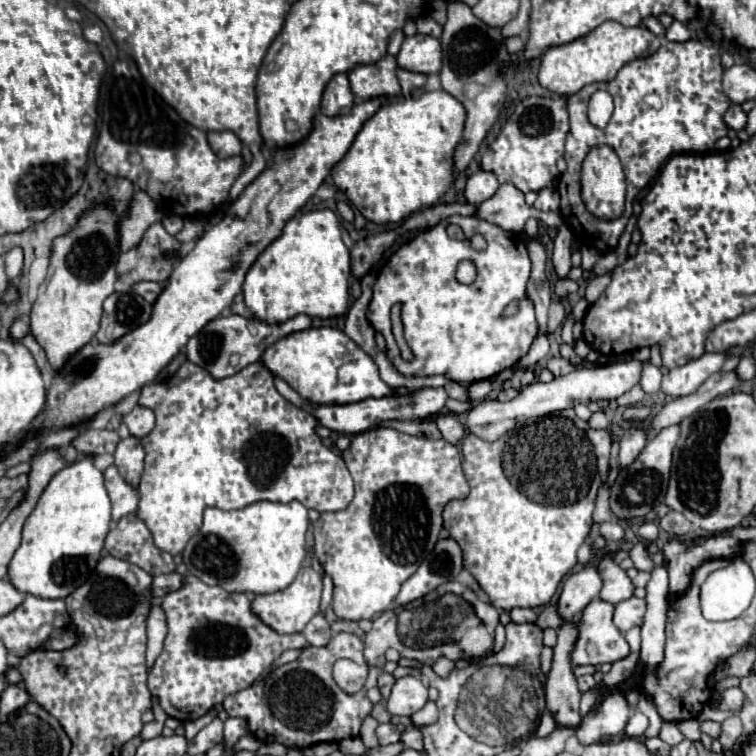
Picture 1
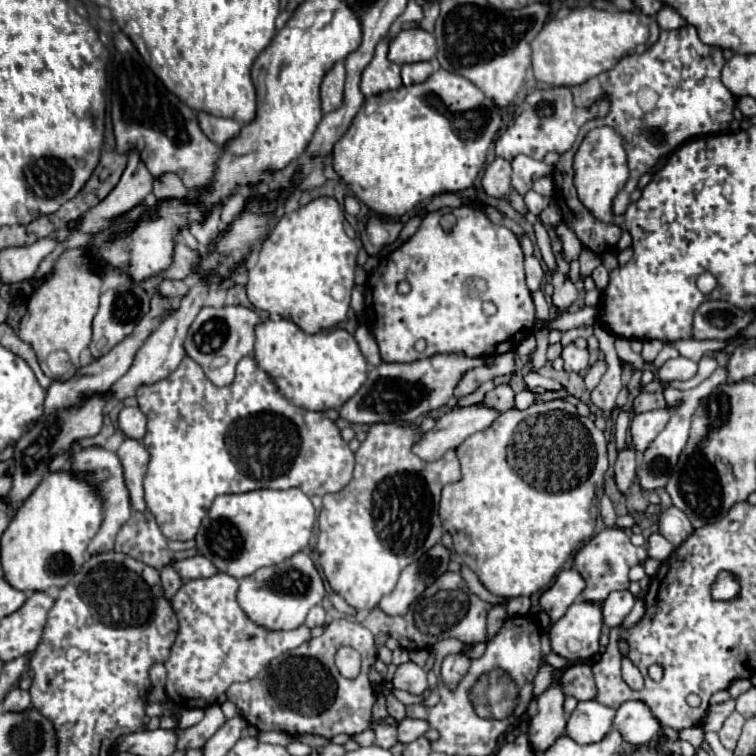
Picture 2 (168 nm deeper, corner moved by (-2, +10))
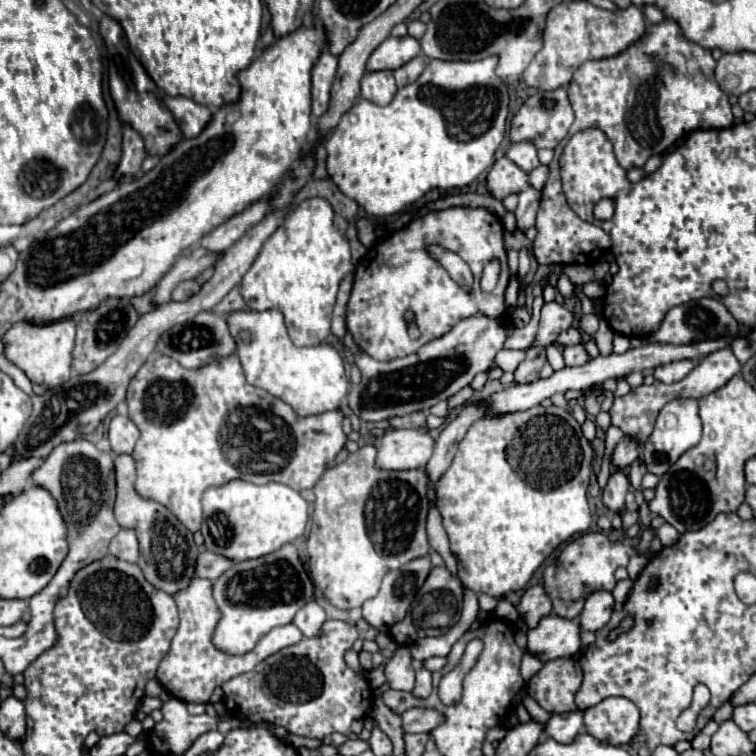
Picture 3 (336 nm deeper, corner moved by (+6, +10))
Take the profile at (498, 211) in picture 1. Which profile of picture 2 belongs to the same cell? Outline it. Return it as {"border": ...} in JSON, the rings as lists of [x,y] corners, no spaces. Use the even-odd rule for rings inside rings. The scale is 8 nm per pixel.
{"border":[[[519,155],[519,157],[513,159],[511,185],[513,185],[513,189],[515,189],[519,195],[525,195],[525,193],[531,189],[535,177],[537,177],[537,179],[539,179],[539,177],[545,177],[545,175],[549,175],[551,171],[553,171],[553,169],[551,169],[547,163]]]}

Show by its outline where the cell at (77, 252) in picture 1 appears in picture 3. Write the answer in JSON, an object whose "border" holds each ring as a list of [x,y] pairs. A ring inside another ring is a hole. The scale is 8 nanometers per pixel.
{"border":[[[63,319],[51,325],[35,327],[31,323],[15,323],[5,335],[3,335],[3,345],[5,345],[5,357],[17,365],[29,379],[31,383],[39,383],[47,389],[55,389],[69,381],[71,375],[71,349],[75,345],[75,321],[73,319]]]}

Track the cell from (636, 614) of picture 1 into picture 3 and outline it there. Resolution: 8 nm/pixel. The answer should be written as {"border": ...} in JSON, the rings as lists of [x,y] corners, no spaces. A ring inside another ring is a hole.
{"border":[[[595,591],[587,597],[585,607],[579,615],[579,627],[581,631],[599,631],[613,613],[613,595],[609,591]]]}

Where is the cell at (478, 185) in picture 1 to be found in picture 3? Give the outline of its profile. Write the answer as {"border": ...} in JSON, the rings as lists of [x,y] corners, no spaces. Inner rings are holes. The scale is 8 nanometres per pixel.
{"border":[[[499,157],[487,175],[487,189],[499,201],[503,201],[511,193],[521,193],[527,185],[529,175],[507,157]]]}

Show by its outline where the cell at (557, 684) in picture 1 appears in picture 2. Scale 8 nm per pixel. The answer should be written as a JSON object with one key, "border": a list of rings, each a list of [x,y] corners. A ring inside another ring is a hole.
{"border":[[[559,681],[551,683],[537,697],[539,711],[529,723],[529,737],[531,741],[535,741],[535,749],[539,749],[539,753],[549,749],[555,743],[555,739],[559,739],[565,733],[567,715],[563,703],[565,703],[565,691]]]}

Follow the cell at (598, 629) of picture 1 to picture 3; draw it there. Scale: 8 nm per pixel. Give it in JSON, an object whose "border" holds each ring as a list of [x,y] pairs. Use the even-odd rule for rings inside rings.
{"border":[[[557,615],[543,617],[539,625],[527,633],[527,651],[543,663],[559,657],[573,657],[581,651],[579,623]]]}

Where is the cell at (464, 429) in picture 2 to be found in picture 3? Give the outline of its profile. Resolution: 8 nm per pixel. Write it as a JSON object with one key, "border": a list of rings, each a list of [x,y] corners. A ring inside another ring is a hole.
{"border":[[[391,429],[377,441],[377,469],[401,471],[423,469],[433,453],[435,441],[423,429]]]}

